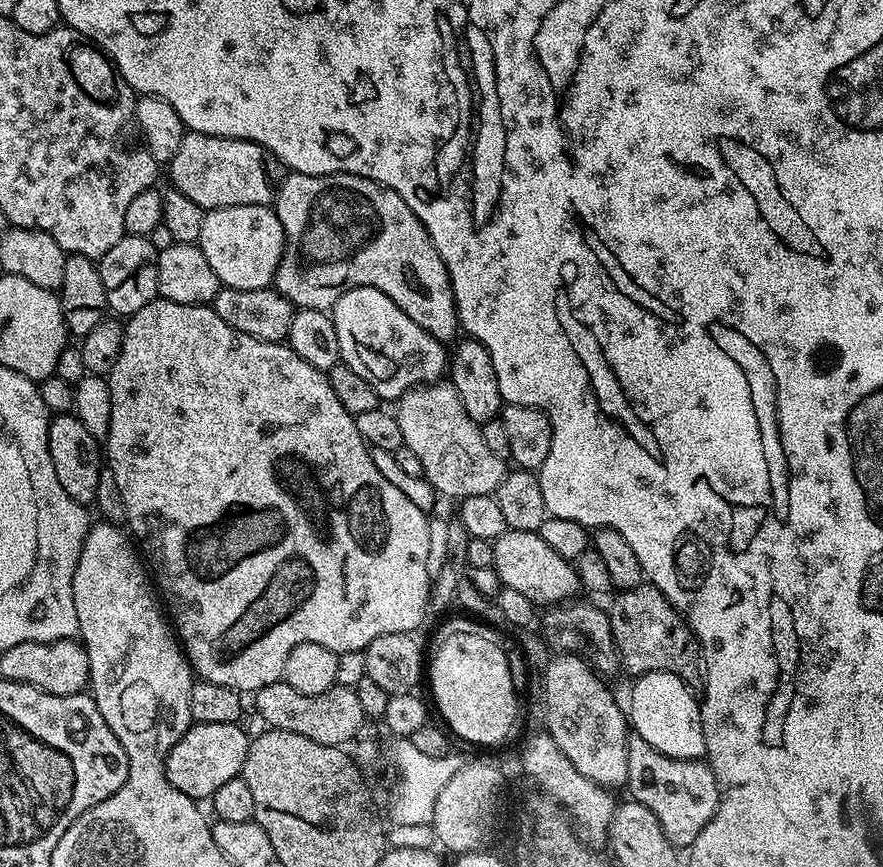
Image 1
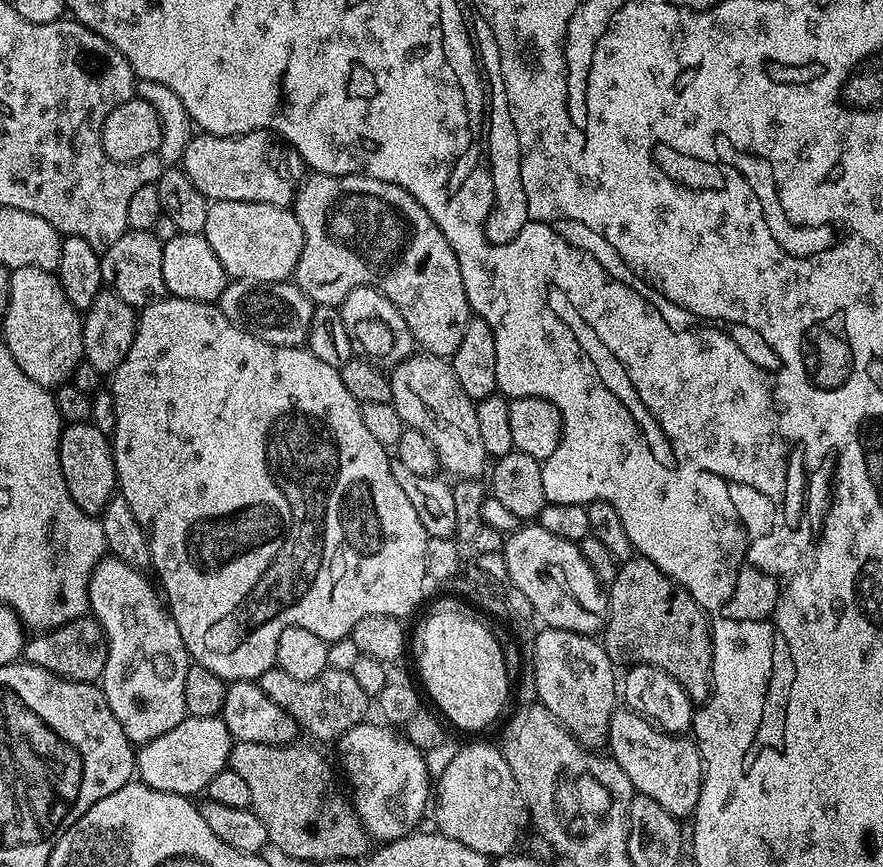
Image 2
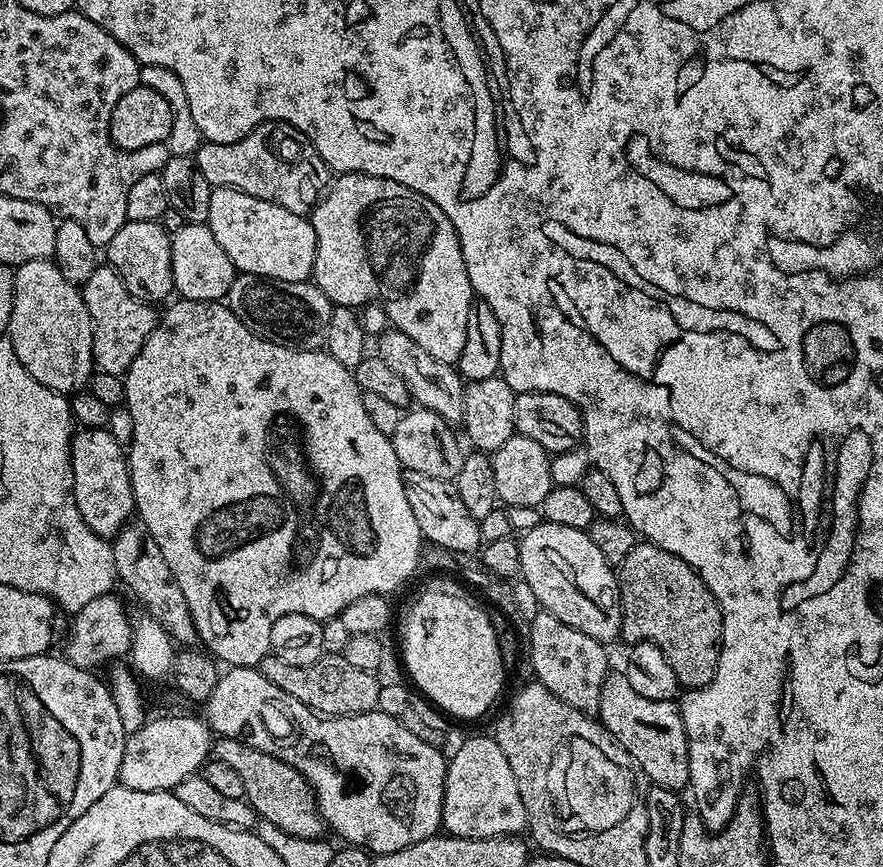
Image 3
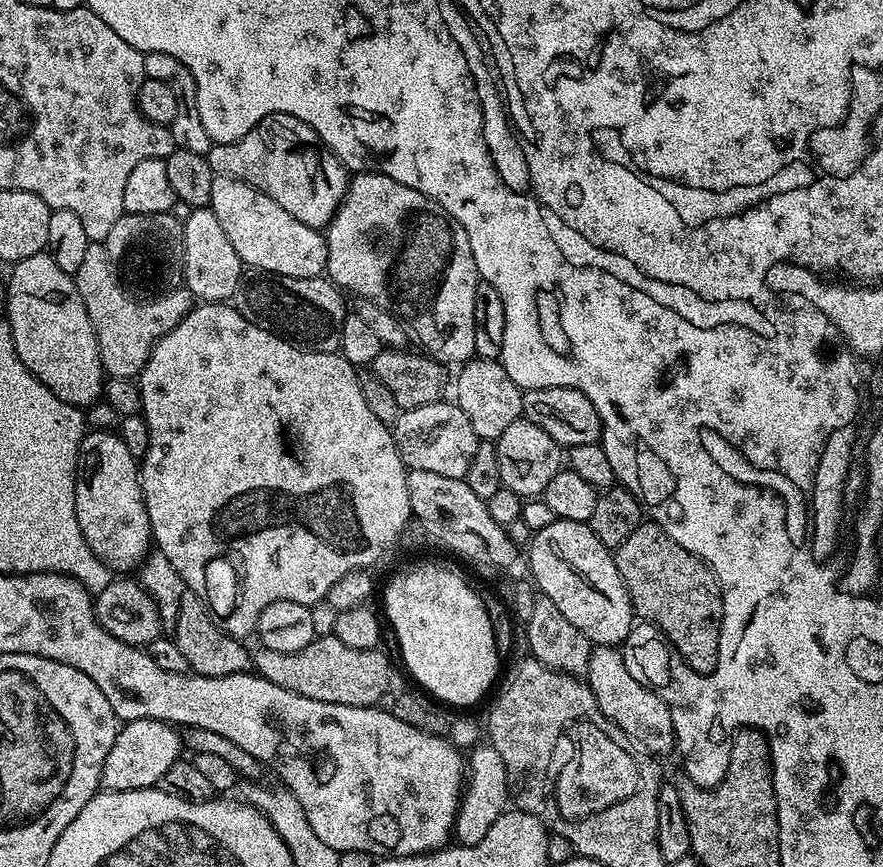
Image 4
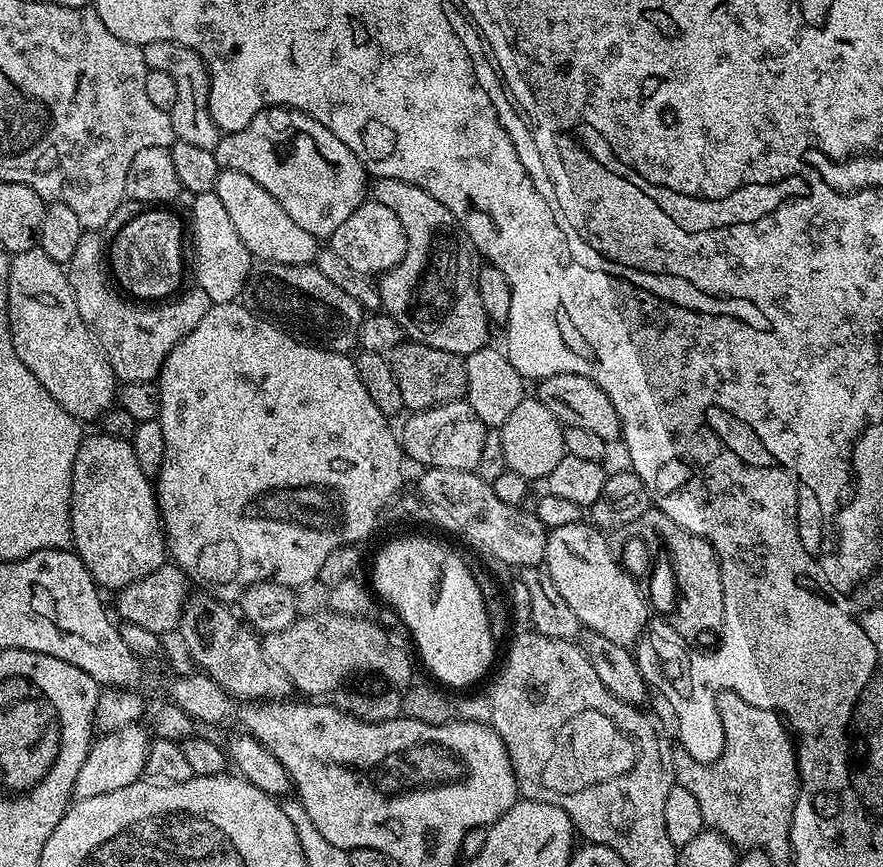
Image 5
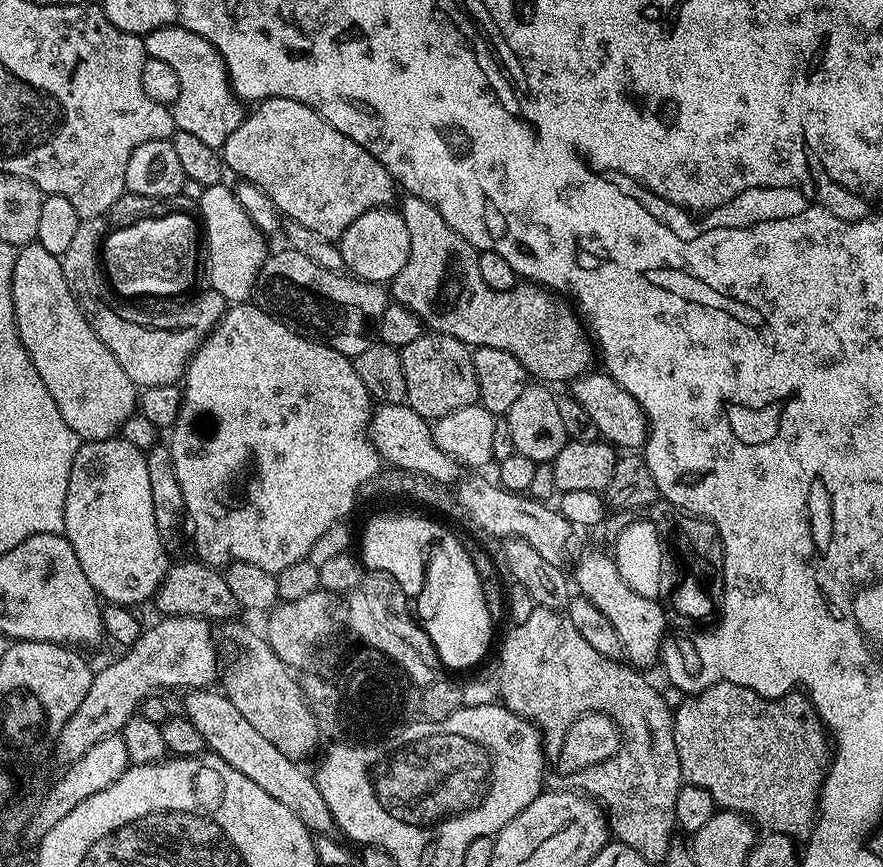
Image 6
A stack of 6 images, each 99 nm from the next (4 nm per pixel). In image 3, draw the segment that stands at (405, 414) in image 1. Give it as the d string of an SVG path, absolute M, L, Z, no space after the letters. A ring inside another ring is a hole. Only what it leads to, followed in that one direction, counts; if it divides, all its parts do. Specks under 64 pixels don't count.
M389 327L387 331L381 334L375 351L382 358L382 362L386 362L386 366L390 366L390 370L394 370L394 374L398 374L398 378L402 378L402 382L406 382L409 397L419 407L429 408L444 420L463 421L466 384L459 371L451 364L438 362L438 358L430 358L430 354L426 354L426 350L422 350L422 346L418 346L418 342L414 342L414 338L402 334L397 328Z

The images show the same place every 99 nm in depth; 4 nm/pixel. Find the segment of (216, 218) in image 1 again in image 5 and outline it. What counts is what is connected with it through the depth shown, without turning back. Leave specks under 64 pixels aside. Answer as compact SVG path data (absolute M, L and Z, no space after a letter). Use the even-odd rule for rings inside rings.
M221 168L216 179L215 194L226 206L226 214L230 214L230 222L234 222L234 230L238 230L238 238L246 246L246 250L257 261L270 264L285 264L298 266L299 264L312 264L318 251L317 237L306 234L254 178L242 174L238 170Z

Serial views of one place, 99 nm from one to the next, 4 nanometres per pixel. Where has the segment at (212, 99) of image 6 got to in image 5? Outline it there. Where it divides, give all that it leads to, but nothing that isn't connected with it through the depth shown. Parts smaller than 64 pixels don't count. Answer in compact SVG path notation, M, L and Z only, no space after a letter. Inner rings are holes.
M150 42L143 45L144 61L148 69L165 71L174 78L175 89L178 90L174 106L171 110L174 122L176 139L182 142L191 142L193 146L202 146L202 150L216 151L216 144L222 135L219 126L210 118L208 109L208 95L210 82L208 81L208 68L204 59L194 50L184 48L174 42Z

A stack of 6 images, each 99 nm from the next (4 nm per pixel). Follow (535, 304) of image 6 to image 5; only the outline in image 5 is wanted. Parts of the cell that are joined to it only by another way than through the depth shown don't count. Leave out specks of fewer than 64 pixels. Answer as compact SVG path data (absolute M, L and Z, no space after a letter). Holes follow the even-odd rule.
M379 178L371 185L370 192L376 202L388 206L398 216L406 232L405 257L378 280L383 311L392 316L394 322L398 322L401 333L409 341L434 346L434 350L446 350L463 357L485 348L489 343L490 321L482 306L482 298L478 298L478 253L472 245L472 239L466 235L454 214L450 214L450 210L446 210L446 206L442 206L438 198L430 198L426 190L410 186L410 182L402 182L398 178Z

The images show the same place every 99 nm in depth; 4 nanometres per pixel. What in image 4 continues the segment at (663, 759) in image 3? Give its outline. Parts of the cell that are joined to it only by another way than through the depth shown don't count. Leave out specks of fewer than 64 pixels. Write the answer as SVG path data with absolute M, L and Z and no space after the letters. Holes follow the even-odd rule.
M602 644L593 647L586 673L586 683L594 694L602 714L610 718L625 734L653 757L661 758L676 747L676 731L672 721L672 711L656 693L642 686L629 673L619 647Z

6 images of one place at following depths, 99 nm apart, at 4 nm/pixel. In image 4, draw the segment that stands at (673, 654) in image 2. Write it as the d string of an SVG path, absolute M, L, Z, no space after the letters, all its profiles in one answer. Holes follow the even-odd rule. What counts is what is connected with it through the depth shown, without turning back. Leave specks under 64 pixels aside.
M642 522L614 549L614 559L618 566L618 574L628 591L632 603L633 613L641 621L648 621L668 637L668 640L677 648L681 655L694 671L709 673L718 666L720 653L720 635L722 634L722 589L718 578L712 573L712 567L704 560L699 560L686 546L678 546L662 526L651 522Z

